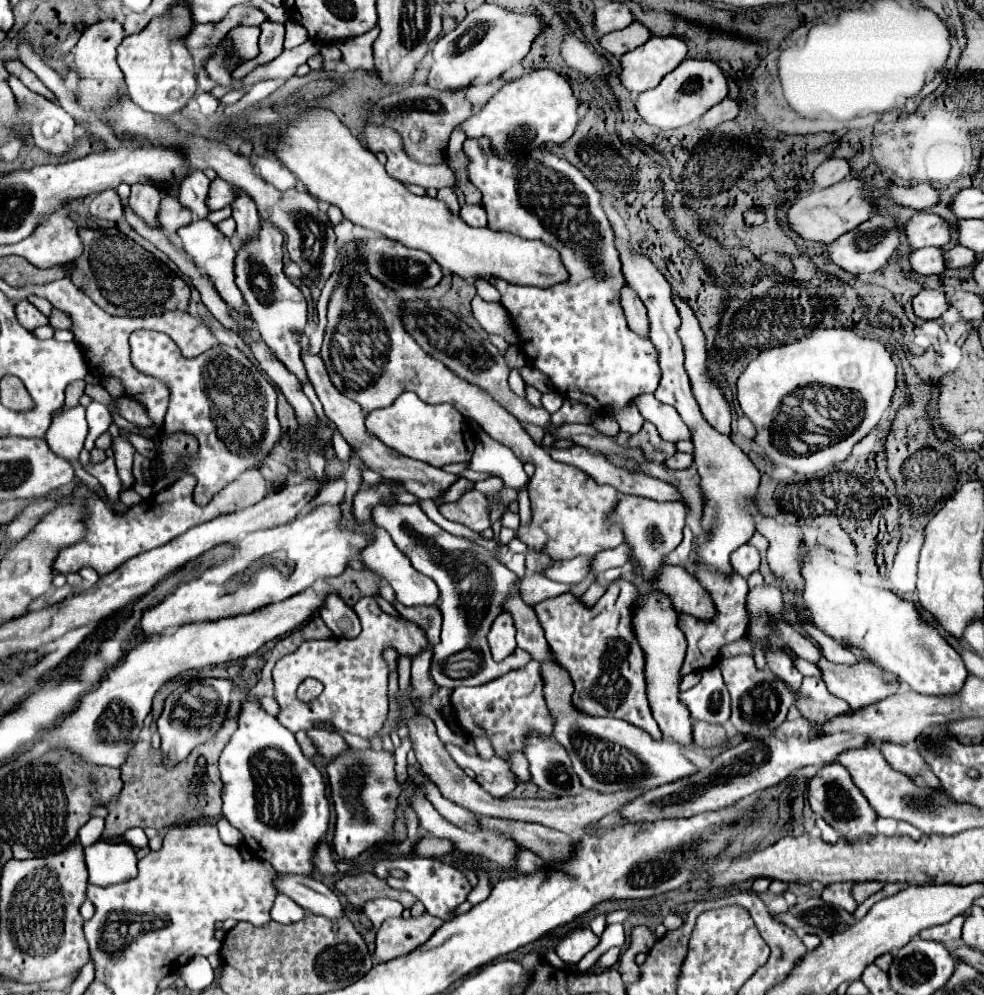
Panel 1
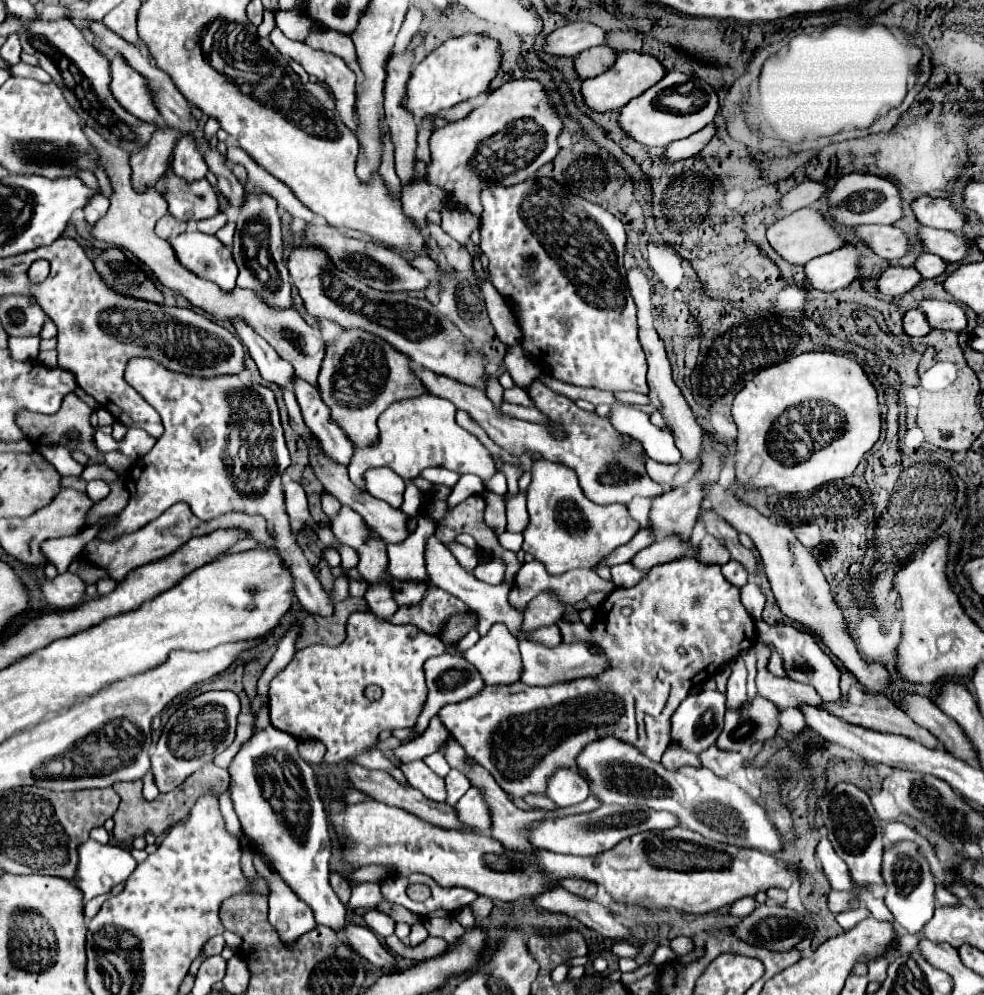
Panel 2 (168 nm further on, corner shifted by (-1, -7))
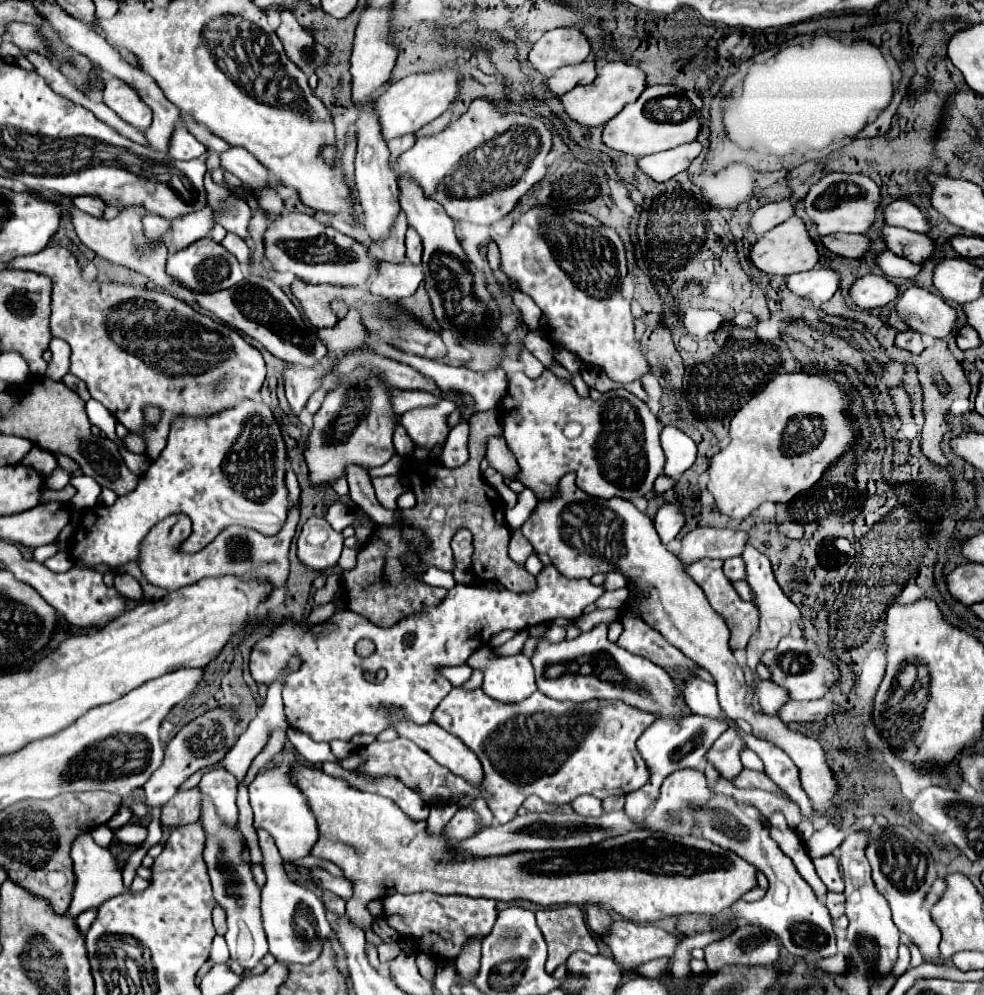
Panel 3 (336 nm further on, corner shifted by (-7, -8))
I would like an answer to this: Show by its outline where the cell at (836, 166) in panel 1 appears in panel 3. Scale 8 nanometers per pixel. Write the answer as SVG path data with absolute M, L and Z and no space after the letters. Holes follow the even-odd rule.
M789 201L767 203L753 213L749 221L749 229L755 233L755 237L761 237L763 233L771 231L775 225L787 221L791 215L793 215L793 205Z

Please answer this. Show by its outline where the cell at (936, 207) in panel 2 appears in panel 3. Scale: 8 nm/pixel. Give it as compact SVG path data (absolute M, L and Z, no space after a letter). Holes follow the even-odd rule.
M893 201L889 203L885 209L885 225L895 225L895 227L903 227L909 231L917 231L917 233L927 233L929 231L929 221L927 215L923 211L919 211L913 203L909 201Z

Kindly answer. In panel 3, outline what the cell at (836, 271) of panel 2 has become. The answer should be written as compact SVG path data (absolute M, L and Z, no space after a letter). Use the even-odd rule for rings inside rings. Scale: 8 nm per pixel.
M815 267L811 271L789 275L785 279L785 285L797 297L803 297L821 305L829 301L839 289L839 273L827 267Z

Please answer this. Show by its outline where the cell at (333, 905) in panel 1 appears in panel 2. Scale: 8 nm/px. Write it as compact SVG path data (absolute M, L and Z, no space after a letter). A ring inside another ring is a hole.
M345 922L341 932L347 938L349 946L355 948L363 956L363 960L371 962L373 966L377 966L381 970L395 968L395 958L385 950L385 946L367 926L359 926L355 922Z

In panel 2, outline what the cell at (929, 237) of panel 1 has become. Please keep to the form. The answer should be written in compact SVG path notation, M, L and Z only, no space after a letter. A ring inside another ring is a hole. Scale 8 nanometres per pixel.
M859 226L857 234L863 244L887 260L903 258L911 250L907 234L895 226Z

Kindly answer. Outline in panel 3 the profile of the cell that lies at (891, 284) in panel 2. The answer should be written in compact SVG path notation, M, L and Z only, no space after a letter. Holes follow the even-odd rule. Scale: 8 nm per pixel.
M865 275L853 281L849 297L859 309L875 309L895 301L897 287L891 285L883 275Z

